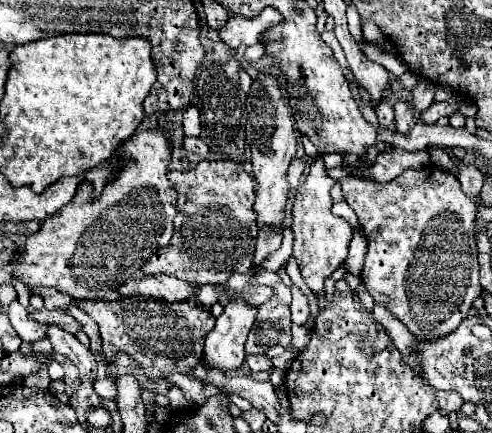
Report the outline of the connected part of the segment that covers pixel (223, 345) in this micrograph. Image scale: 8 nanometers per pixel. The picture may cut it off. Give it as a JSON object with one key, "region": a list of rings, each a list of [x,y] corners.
{"region":[[[232,301],[224,307],[204,345],[204,361],[210,369],[228,373],[244,365],[244,341],[254,325],[256,313],[244,301]]]}

